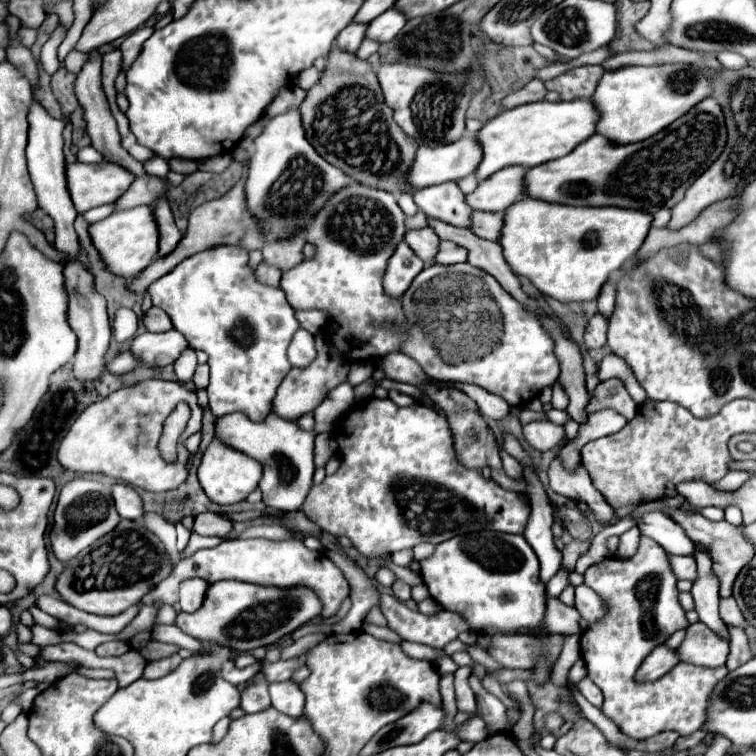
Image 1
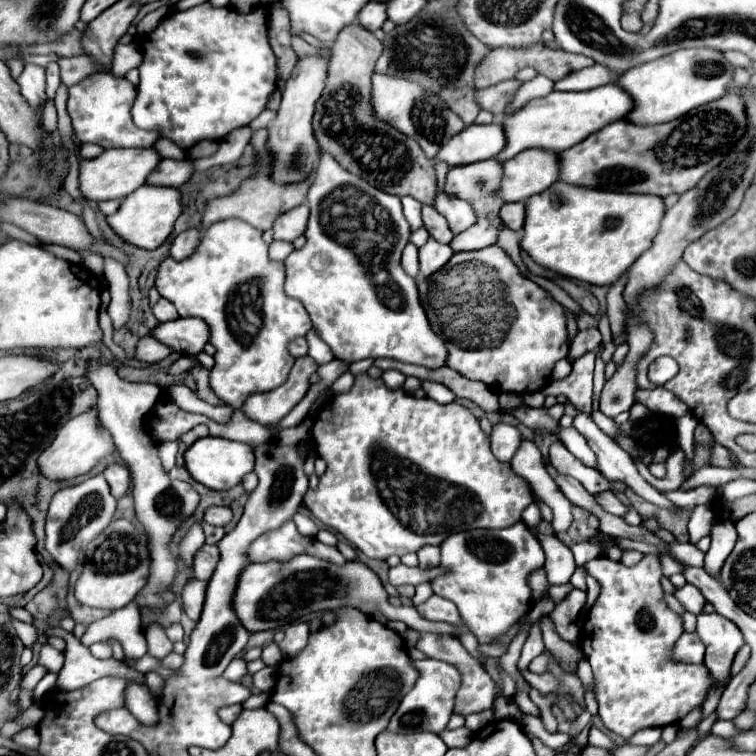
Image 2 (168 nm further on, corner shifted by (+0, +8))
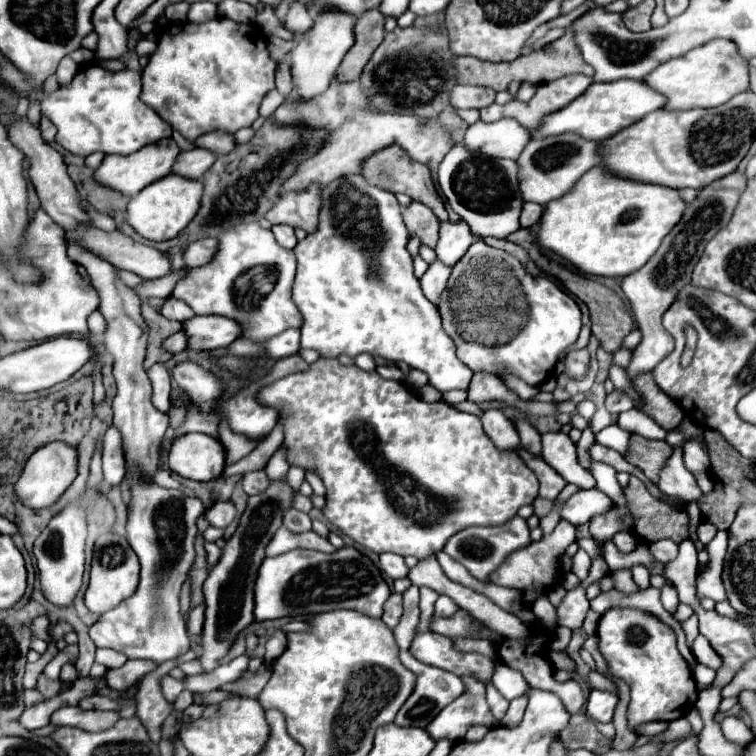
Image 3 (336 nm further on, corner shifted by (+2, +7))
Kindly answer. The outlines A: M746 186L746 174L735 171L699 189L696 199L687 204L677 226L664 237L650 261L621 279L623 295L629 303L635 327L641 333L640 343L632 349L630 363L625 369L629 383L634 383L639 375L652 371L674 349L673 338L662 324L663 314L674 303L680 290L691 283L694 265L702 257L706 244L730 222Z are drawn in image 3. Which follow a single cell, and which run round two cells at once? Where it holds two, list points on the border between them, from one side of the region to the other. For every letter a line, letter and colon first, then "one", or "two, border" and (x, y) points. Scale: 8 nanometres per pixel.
A: one

